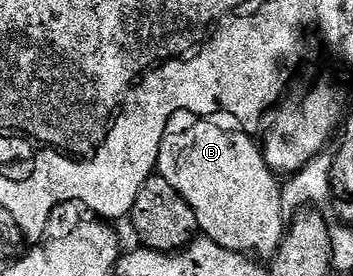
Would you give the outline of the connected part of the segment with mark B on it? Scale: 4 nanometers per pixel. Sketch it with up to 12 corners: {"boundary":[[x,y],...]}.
{"boundary":[[176,114],[156,173],[228,250],[272,256],[282,183],[235,116]]}

